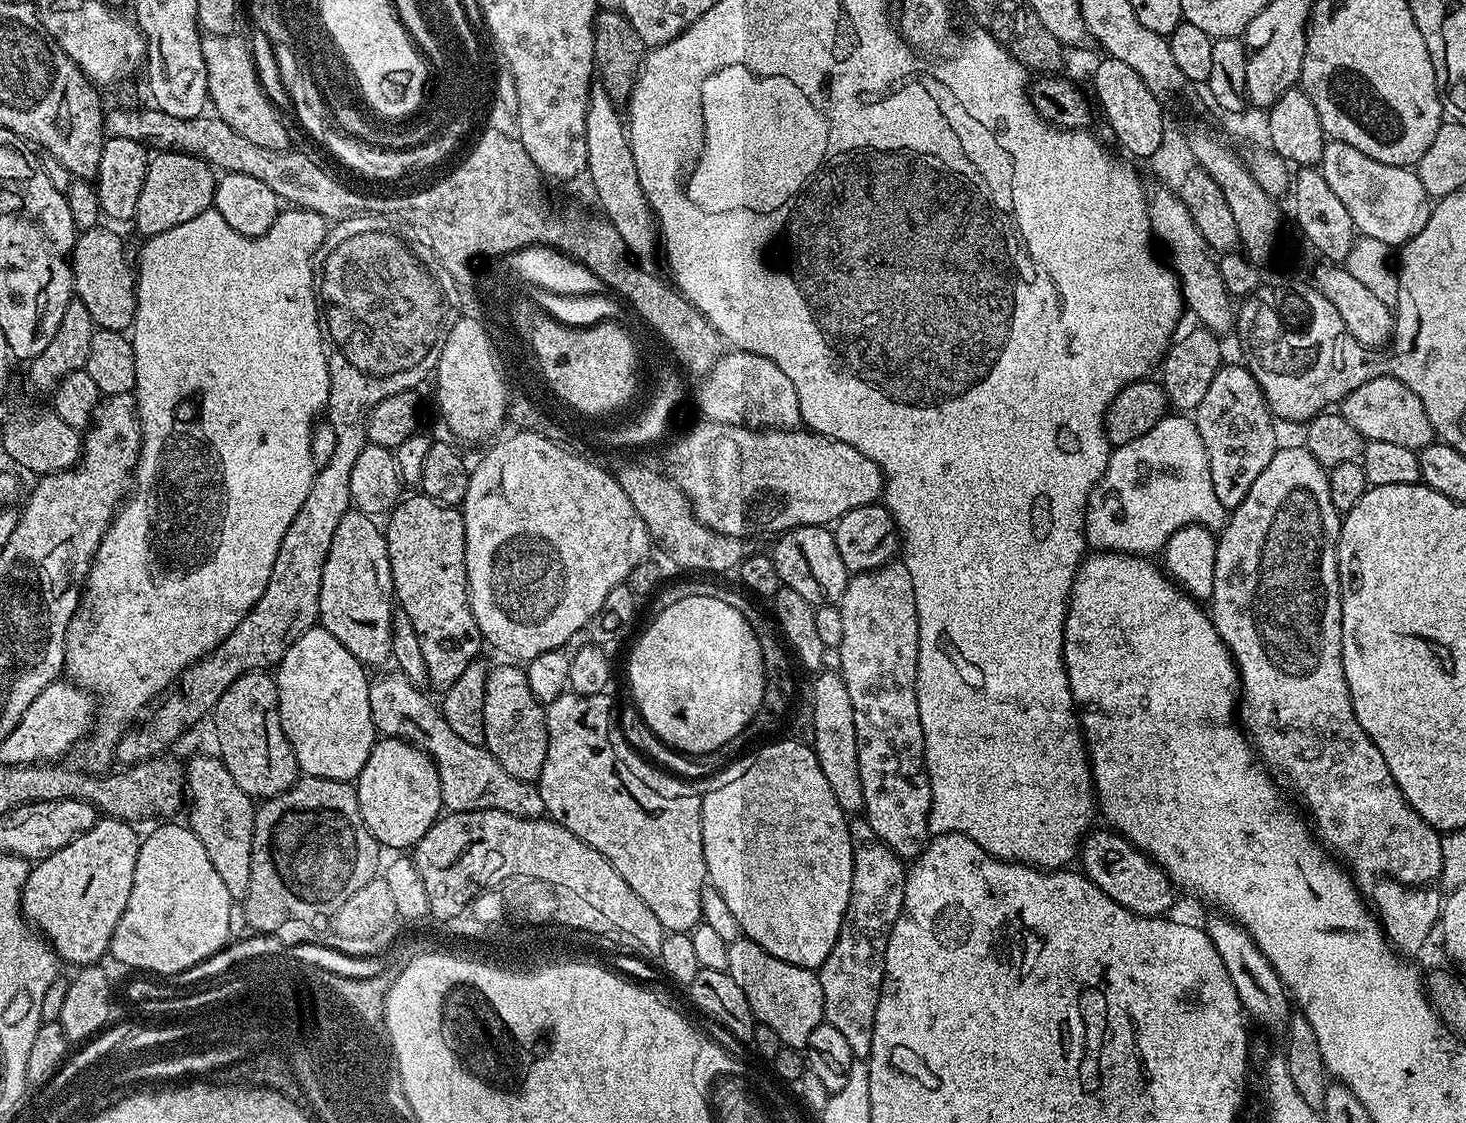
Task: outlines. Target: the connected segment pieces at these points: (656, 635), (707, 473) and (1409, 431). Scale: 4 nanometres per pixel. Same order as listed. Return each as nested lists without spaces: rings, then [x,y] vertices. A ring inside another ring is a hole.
[[[690,597],[682,598],[674,602],[674,606],[666,606],[655,613],[657,616],[644,628],[644,633],[636,640],[636,645],[632,648],[632,653],[628,656],[628,688],[632,691],[631,703],[640,712],[644,722],[650,730],[657,735],[662,742],[666,743],[677,752],[691,754],[693,757],[701,756],[705,752],[720,752],[724,747],[739,734],[745,727],[751,725],[756,712],[763,702],[763,660],[762,647],[759,645],[758,638],[750,624],[743,617],[743,614],[729,603],[722,602],[714,597]]]
[[[707,418],[701,419],[699,422],[701,424],[694,425],[685,436],[677,435],[672,440],[676,446],[672,451],[672,470],[676,473],[677,480],[680,480],[680,484],[687,488],[688,494],[692,496],[692,499],[696,500],[698,516],[712,524],[713,528],[718,529],[718,534],[749,538],[748,536],[764,536],[767,532],[783,534],[789,528],[801,528],[804,524],[828,526],[839,520],[842,514],[846,514],[858,506],[877,503],[881,499],[885,482],[884,471],[873,460],[866,458],[866,454],[854,450],[854,446],[850,446],[846,442],[833,440],[830,436],[824,436],[820,432],[811,430],[803,430],[804,432],[800,432],[801,430],[785,430],[783,428],[761,430],[714,422]]]
[[[1391,374],[1358,386],[1342,401],[1342,415],[1354,430],[1358,430],[1358,434],[1364,436],[1365,441],[1395,442],[1398,446],[1419,450],[1434,440],[1430,418],[1426,418],[1426,406],[1418,402],[1418,394],[1414,394],[1414,390]]]

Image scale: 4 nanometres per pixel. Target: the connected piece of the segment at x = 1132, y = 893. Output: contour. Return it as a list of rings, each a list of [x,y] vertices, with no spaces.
[[[1107,827],[1098,828],[1089,831],[1080,842],[1078,864],[1081,864],[1079,867],[1083,875],[1093,880],[1107,896],[1114,898],[1114,902],[1137,912],[1139,916],[1163,917],[1167,913],[1164,911],[1172,904],[1172,892],[1174,893],[1174,885],[1164,869],[1153,864],[1119,832]]]

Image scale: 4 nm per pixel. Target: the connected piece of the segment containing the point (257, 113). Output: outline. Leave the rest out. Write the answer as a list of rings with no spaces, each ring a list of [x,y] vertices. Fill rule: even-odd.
[[[208,40],[203,46],[202,58],[206,64],[208,99],[215,115],[226,122],[230,130],[238,130],[242,138],[258,146],[266,146],[266,150],[289,151],[293,144],[288,124],[284,121],[285,113],[273,105],[264,92],[255,64],[249,63],[244,44],[239,40]]]

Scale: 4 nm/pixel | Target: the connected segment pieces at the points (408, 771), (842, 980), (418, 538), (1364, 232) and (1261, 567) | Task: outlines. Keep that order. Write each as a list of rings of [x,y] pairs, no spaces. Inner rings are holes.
[[[377,739],[354,787],[364,824],[385,849],[411,849],[442,815],[436,764],[422,749],[405,740]]]
[[[853,819],[850,827],[854,845],[850,902],[834,950],[830,950],[826,962],[818,969],[818,983],[822,986],[825,1021],[846,1037],[853,1057],[867,1058],[880,988],[884,985],[888,932],[902,910],[906,864],[875,836],[867,819]]]
[[[415,494],[409,500],[401,499],[399,503],[391,509],[390,515],[387,517],[388,528],[383,529],[384,537],[388,543],[388,553],[390,554],[390,570],[392,571],[392,581],[394,582],[394,600],[395,603],[404,611],[406,618],[410,618],[410,622],[414,622],[414,634],[418,634],[418,646],[422,646],[422,658],[426,662],[426,670],[428,671],[428,684],[431,687],[440,688],[439,690],[447,690],[451,684],[458,682],[458,678],[462,674],[462,670],[466,670],[466,666],[470,666],[473,660],[481,655],[480,644],[482,645],[482,637],[478,630],[478,622],[474,618],[474,610],[470,606],[470,598],[468,597],[468,575],[466,574],[466,534],[464,533],[464,513],[459,507],[450,504],[439,504],[437,500],[423,494]]]
[[[1337,140],[1325,143],[1318,167],[1330,190],[1346,206],[1360,236],[1378,238],[1378,242],[1389,246],[1403,246],[1426,226],[1430,197],[1411,167],[1386,166]]]
[[[1277,447],[1274,458],[1270,458],[1270,466],[1266,466],[1266,470],[1262,470],[1262,474],[1258,474],[1254,486],[1250,486],[1250,494],[1246,494],[1246,498],[1242,498],[1242,502],[1237,508],[1231,509],[1216,542],[1210,615],[1213,626],[1216,627],[1222,642],[1231,652],[1232,659],[1236,662],[1236,670],[1240,673],[1238,720],[1245,733],[1250,737],[1259,759],[1273,773],[1276,771],[1278,775],[1288,779],[1289,786],[1300,795],[1301,802],[1308,807],[1307,815],[1314,825],[1315,835],[1322,841],[1325,849],[1339,857],[1343,867],[1350,870],[1350,875],[1355,880],[1357,888],[1360,889],[1361,896],[1374,909],[1376,918],[1384,930],[1384,935],[1388,937],[1389,944],[1397,953],[1408,954],[1404,952],[1416,952],[1427,942],[1428,935],[1432,930],[1434,932],[1440,919],[1442,905],[1441,833],[1430,827],[1412,809],[1410,802],[1394,782],[1394,778],[1390,774],[1390,766],[1386,766],[1386,758],[1382,758],[1382,754],[1378,754],[1378,746],[1374,746],[1374,742],[1370,742],[1366,730],[1362,730],[1362,726],[1358,726],[1358,718],[1354,714],[1354,706],[1350,698],[1350,690],[1346,686],[1346,674],[1342,666],[1342,622],[1340,621],[1342,602],[1340,601],[1340,575],[1336,561],[1336,543],[1340,537],[1342,516],[1336,511],[1334,502],[1330,502],[1328,472],[1308,453],[1307,447],[1299,447]]]

